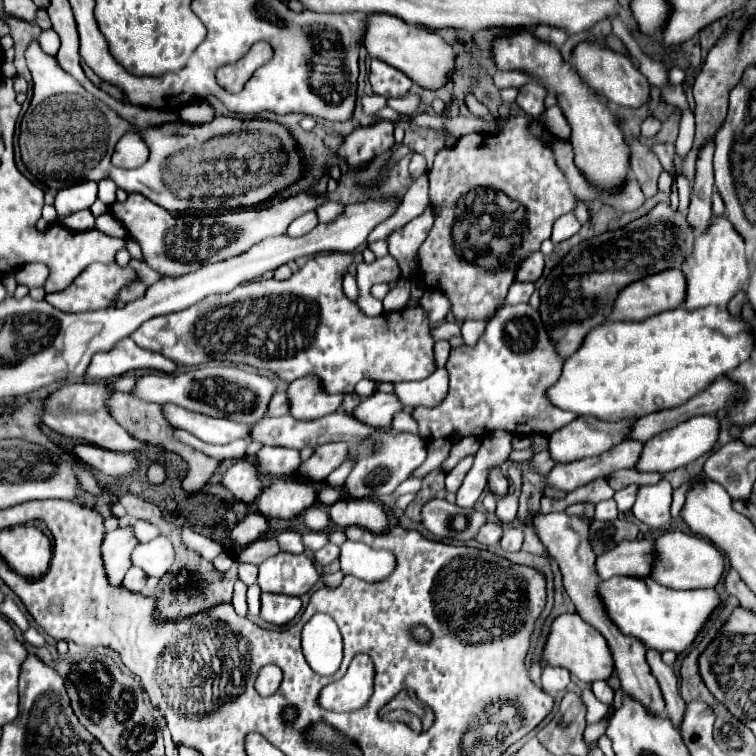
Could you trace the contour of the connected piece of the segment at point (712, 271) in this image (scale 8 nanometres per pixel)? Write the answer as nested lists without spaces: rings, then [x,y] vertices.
[[[714,218],[708,232],[696,238],[694,250],[690,256],[686,256],[680,270],[686,276],[686,298],[682,304],[684,308],[726,308],[734,294],[746,286],[750,276],[742,236],[732,228],[732,224],[726,218]]]

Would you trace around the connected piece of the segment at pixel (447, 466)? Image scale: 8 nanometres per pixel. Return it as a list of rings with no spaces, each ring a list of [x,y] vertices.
[[[464,438],[464,440],[452,444],[452,450],[450,450],[448,458],[442,462],[440,470],[450,472],[450,470],[452,470],[464,456],[468,456],[468,454],[476,454],[478,448],[480,448],[480,440],[472,440],[472,438]]]

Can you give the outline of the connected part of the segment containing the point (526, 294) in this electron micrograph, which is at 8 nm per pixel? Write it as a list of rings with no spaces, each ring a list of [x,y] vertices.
[[[514,282],[510,292],[508,292],[508,296],[506,296],[506,304],[528,302],[532,292],[534,292],[534,284],[532,282]]]

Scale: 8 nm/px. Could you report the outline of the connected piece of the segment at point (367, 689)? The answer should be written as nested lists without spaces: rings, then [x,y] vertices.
[[[357,654],[348,666],[344,678],[328,684],[320,692],[318,704],[324,710],[350,712],[360,709],[374,692],[374,664],[367,654]]]

